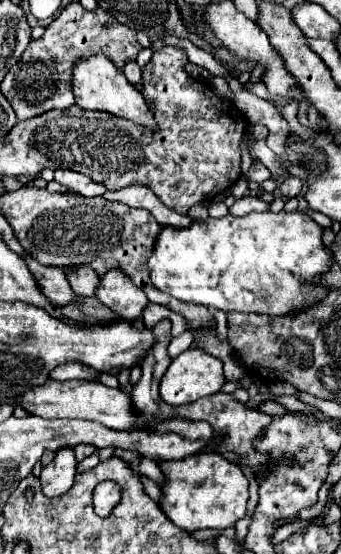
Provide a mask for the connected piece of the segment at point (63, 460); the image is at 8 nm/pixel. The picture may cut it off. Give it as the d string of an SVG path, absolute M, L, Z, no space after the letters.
M73 447L67 449L57 449L55 457L49 465L43 467L41 471L41 489L47 497L57 497L65 491L71 489L73 477L75 477L75 453Z

